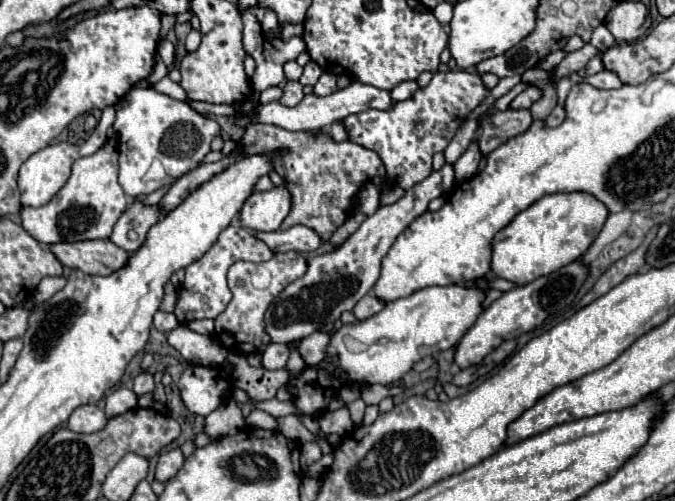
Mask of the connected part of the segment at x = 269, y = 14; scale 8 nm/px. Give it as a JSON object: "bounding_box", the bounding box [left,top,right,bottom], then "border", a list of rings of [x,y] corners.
{"bounding_box":[241,5,305,91],"border":[[[255,5],[255,7],[243,9],[241,17],[243,17],[243,47],[245,47],[245,53],[249,57],[253,57],[253,61],[257,63],[257,71],[251,77],[253,89],[265,91],[267,87],[281,85],[285,81],[283,65],[287,61],[297,59],[299,53],[305,51],[305,41],[301,41],[301,37],[293,37],[289,41],[283,41],[281,39],[281,25],[277,21],[277,15],[271,9],[261,9],[259,5]]]}

